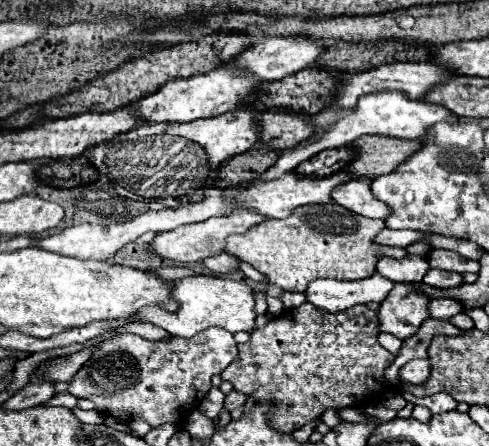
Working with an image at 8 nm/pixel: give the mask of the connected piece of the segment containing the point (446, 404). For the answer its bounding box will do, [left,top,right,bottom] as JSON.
[414,394,456,414]

